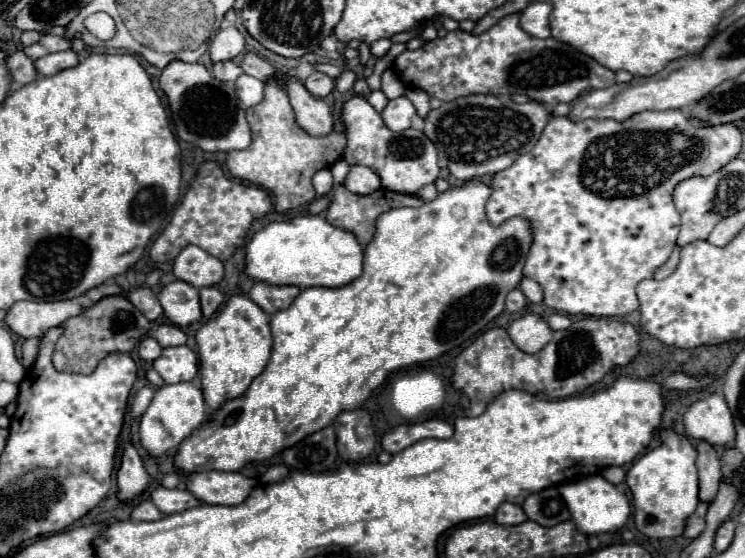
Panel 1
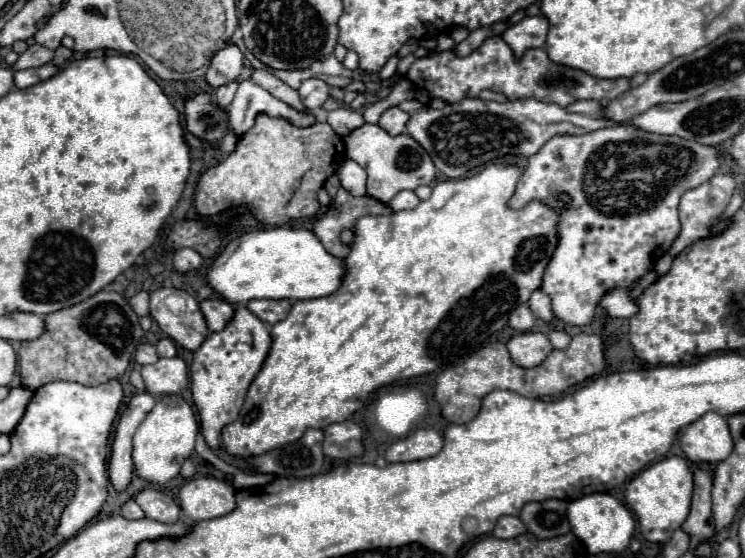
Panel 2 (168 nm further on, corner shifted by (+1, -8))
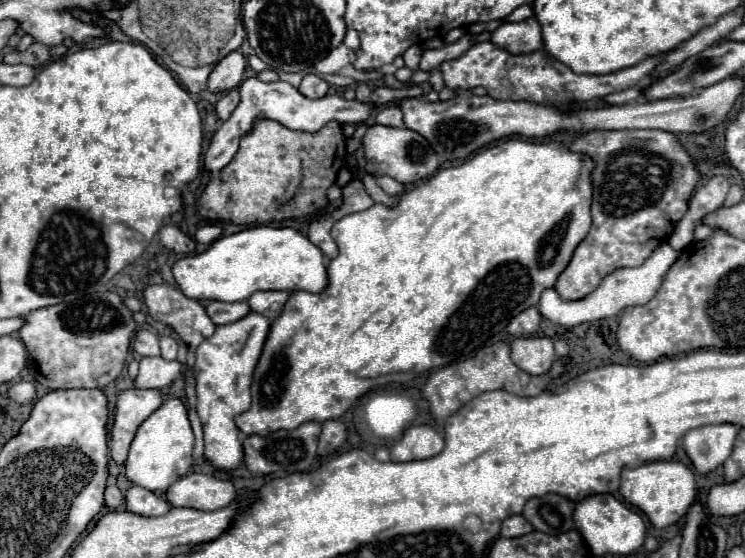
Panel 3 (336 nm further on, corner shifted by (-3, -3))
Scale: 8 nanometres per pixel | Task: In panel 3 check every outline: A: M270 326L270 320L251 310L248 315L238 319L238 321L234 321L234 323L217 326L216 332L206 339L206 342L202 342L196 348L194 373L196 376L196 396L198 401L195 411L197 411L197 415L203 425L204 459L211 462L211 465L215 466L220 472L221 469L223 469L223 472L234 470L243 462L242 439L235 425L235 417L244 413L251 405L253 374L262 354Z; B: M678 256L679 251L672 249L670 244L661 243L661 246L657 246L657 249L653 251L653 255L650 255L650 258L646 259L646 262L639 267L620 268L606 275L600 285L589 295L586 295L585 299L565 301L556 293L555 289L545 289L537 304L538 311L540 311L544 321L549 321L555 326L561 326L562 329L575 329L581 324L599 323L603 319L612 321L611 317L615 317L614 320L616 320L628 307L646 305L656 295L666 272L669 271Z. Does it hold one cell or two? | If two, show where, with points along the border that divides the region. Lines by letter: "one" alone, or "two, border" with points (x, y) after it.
A: one
B: one

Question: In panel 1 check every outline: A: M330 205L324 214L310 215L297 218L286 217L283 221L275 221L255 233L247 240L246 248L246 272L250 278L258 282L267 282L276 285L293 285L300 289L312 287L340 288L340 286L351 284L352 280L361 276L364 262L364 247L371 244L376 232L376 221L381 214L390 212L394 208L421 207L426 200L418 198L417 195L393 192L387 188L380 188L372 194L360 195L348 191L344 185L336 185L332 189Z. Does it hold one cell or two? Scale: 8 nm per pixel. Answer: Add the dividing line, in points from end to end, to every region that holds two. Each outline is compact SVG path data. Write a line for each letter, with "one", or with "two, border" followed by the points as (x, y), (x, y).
A: two, border (324, 213), (325, 218), (330, 223), (349, 230), (363, 247)

